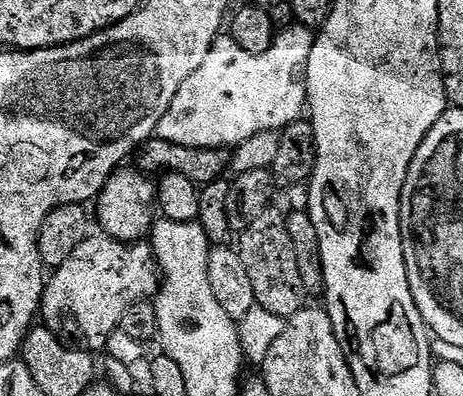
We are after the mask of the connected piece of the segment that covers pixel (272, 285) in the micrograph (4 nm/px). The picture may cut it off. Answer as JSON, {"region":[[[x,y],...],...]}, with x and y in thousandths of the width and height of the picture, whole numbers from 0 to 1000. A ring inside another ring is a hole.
{"region":[[[585,525],[570,535],[549,566],[540,566],[533,583],[516,593],[514,629],[523,667],[531,667],[531,687],[540,694],[555,773],[616,808],[659,780],[661,745],[650,689],[644,687],[641,649],[635,646],[635,621],[620,586],[616,533]]]}

